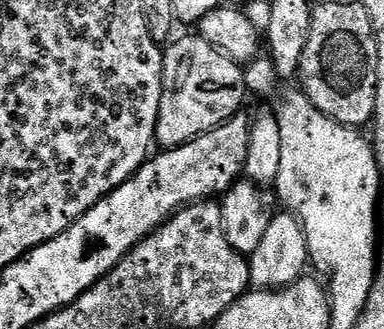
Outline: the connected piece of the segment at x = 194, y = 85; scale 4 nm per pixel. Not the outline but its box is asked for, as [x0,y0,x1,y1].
[155,33,247,149]

